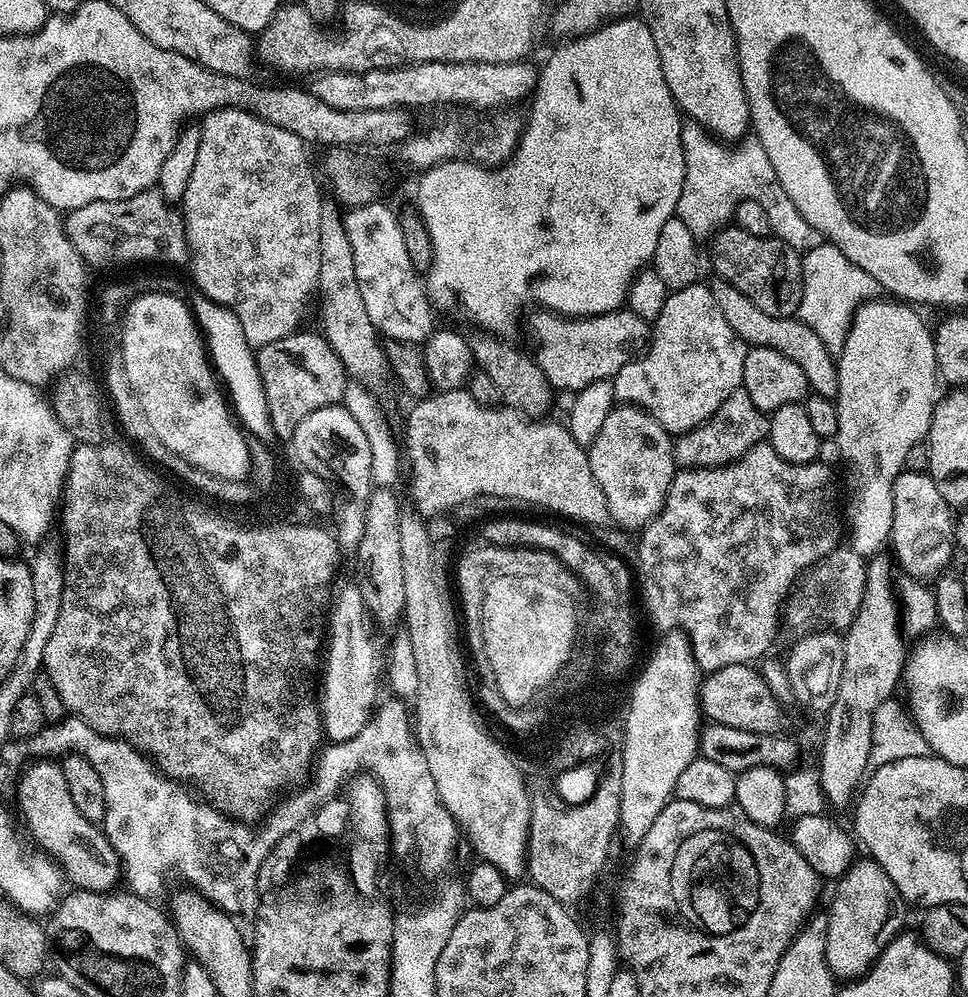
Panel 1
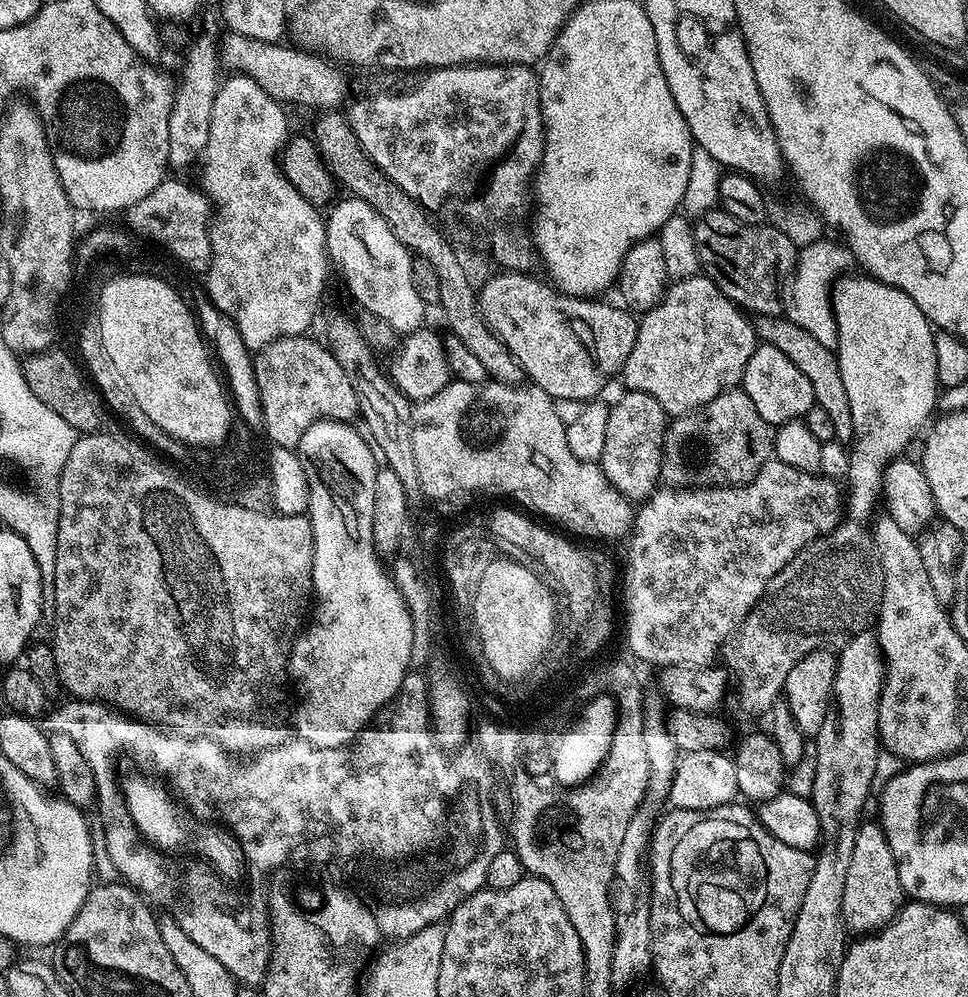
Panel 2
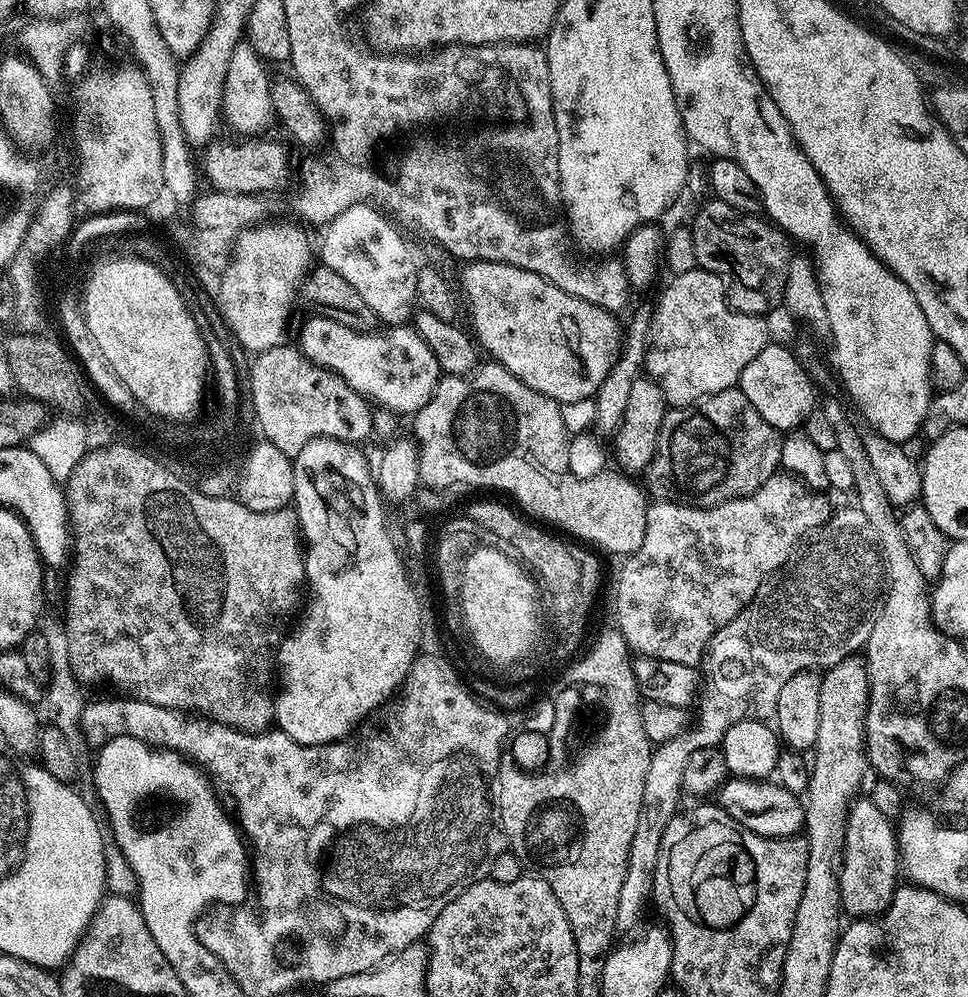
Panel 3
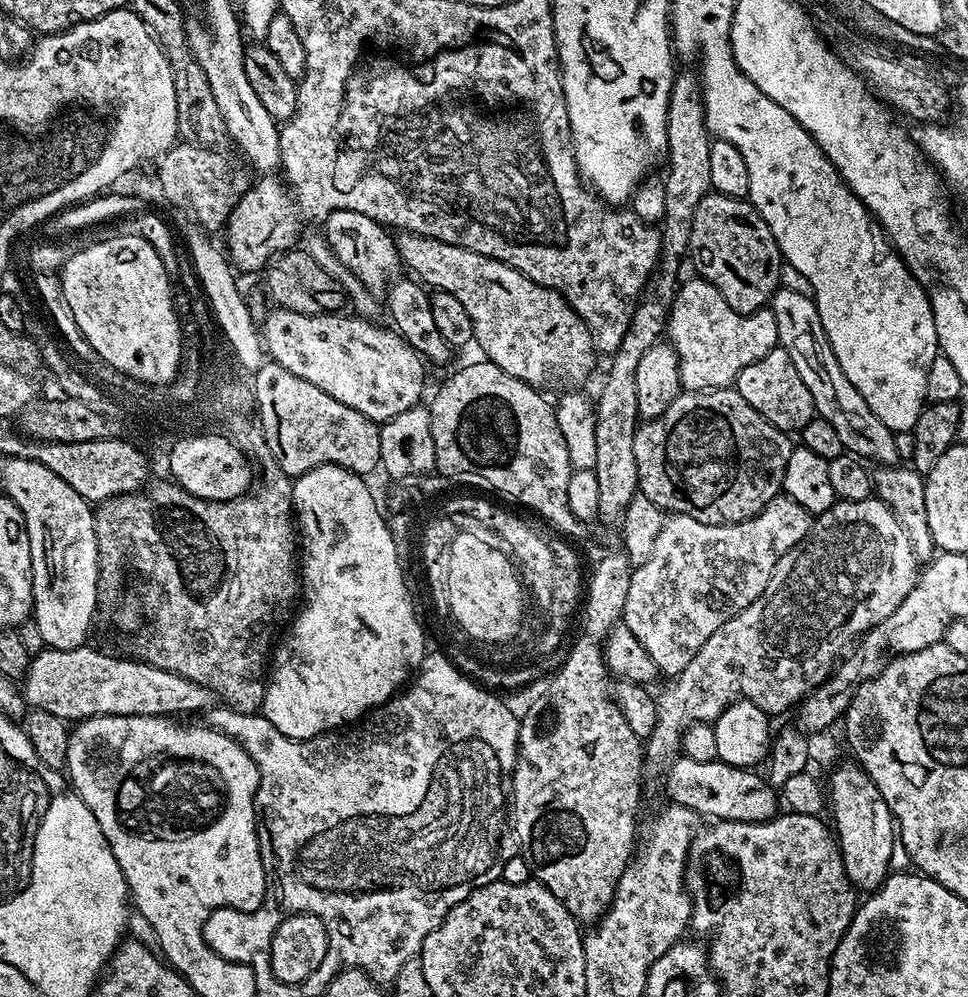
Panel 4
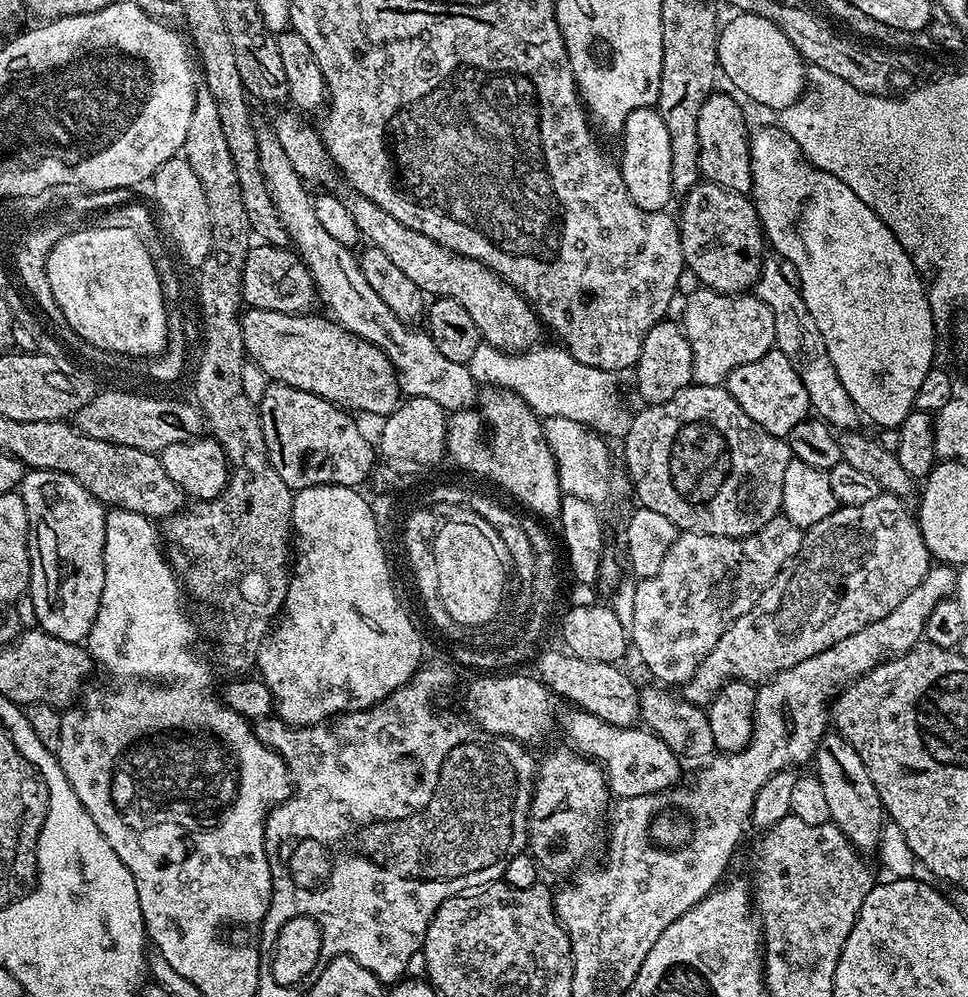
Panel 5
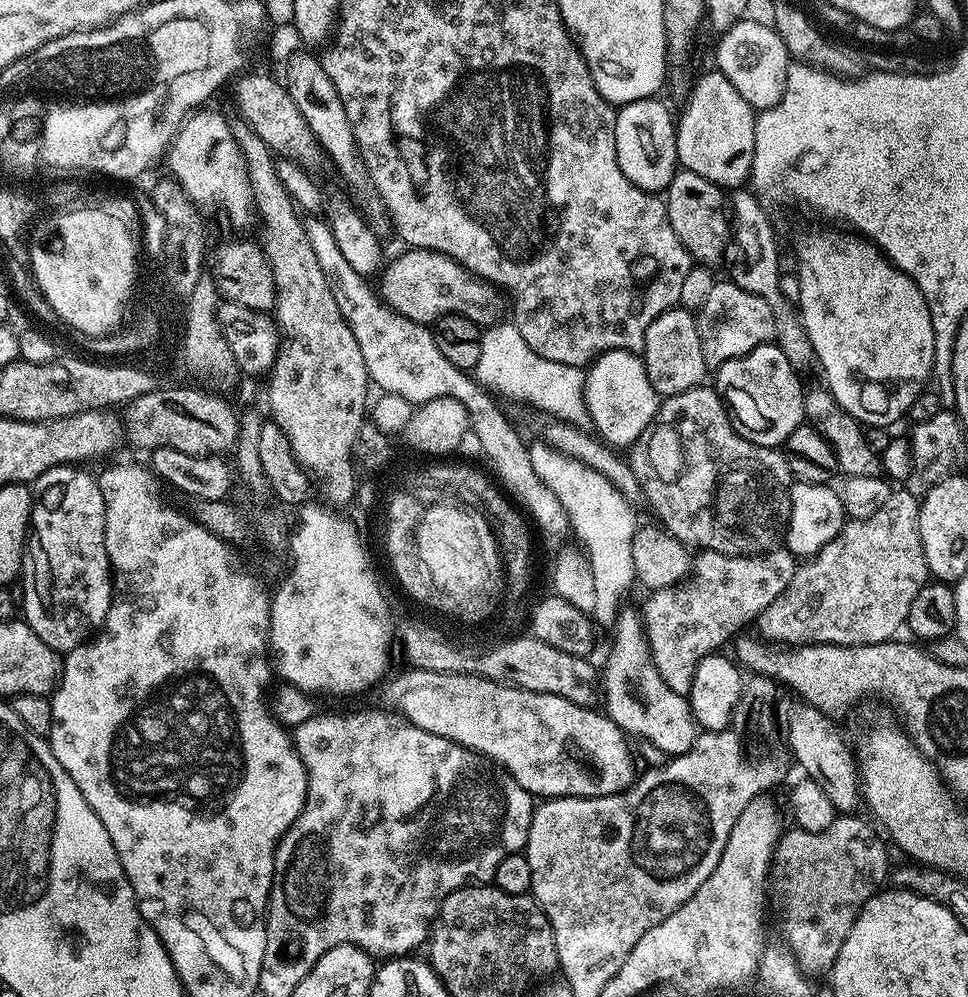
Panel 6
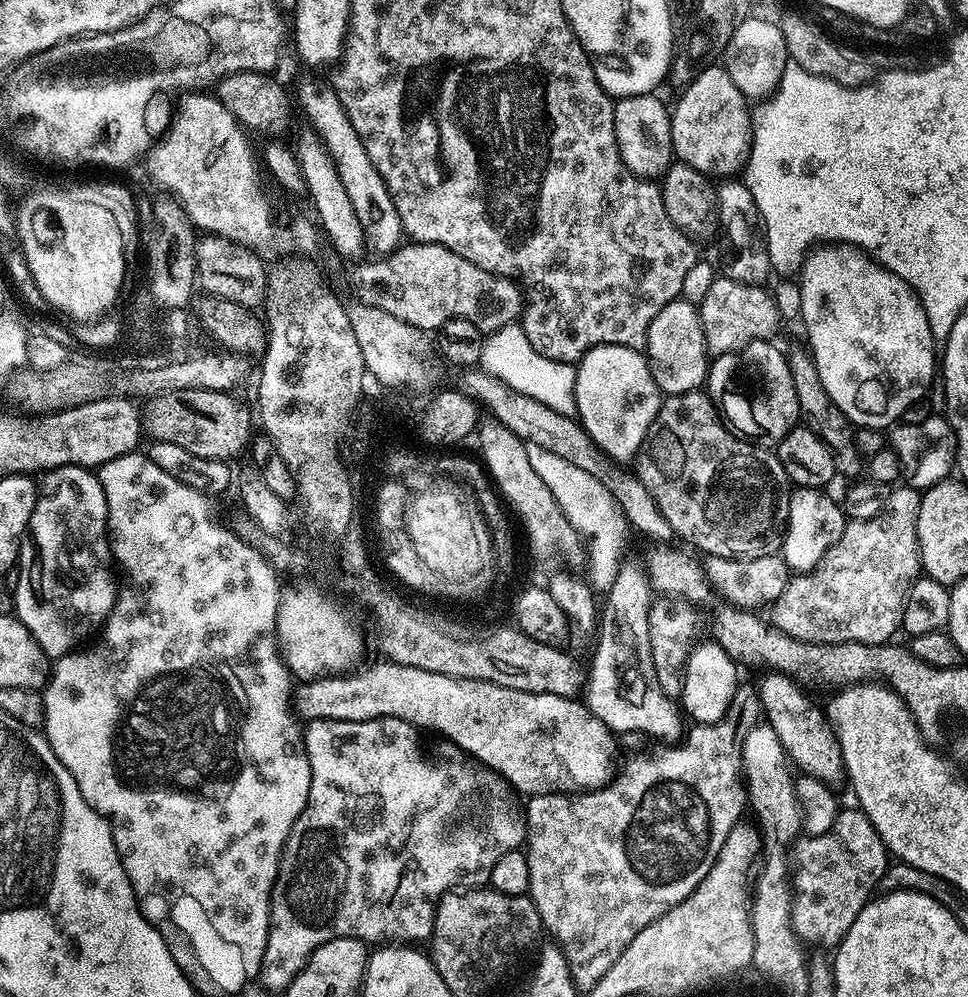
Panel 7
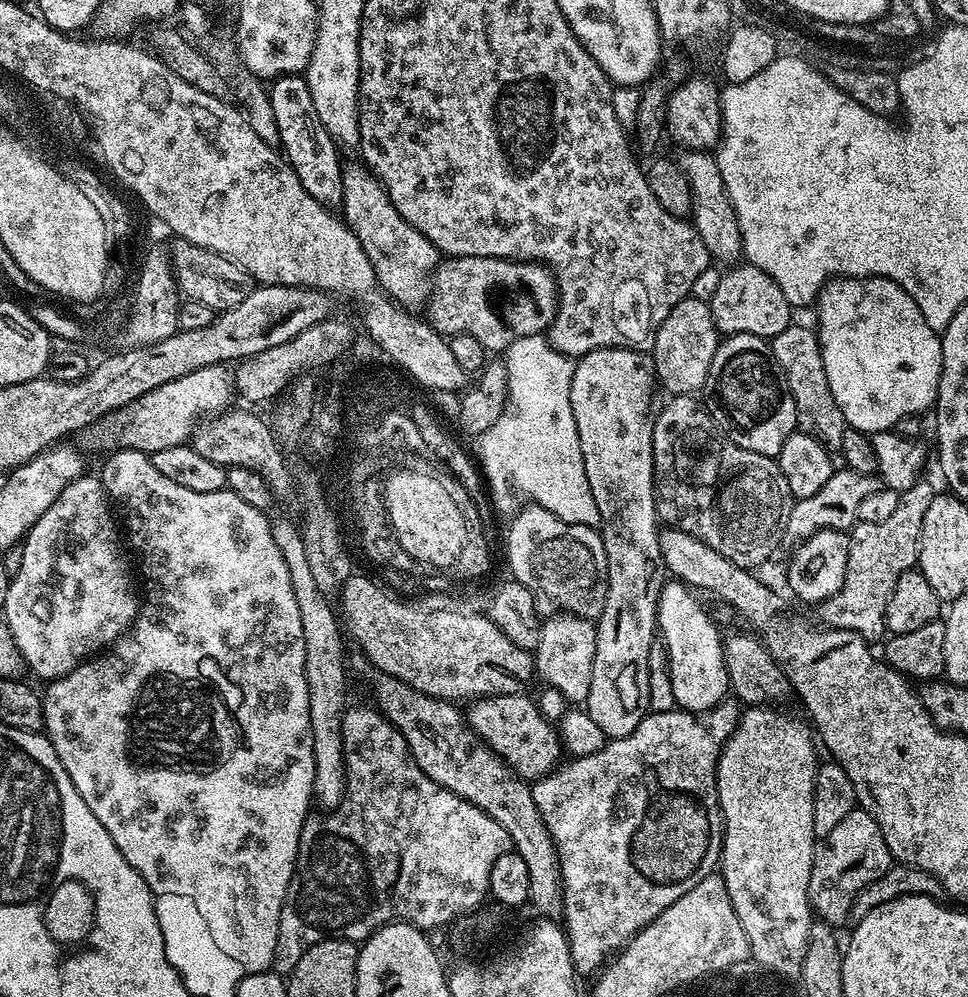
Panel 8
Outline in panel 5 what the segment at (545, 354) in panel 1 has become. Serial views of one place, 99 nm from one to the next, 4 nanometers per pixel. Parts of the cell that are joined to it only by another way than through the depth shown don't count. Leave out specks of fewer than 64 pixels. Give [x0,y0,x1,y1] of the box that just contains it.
[339,190,542,353]

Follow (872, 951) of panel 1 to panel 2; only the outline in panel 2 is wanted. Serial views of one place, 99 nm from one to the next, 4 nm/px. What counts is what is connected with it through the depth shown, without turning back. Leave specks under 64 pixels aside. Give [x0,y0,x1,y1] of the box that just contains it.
[842,823,906,934]

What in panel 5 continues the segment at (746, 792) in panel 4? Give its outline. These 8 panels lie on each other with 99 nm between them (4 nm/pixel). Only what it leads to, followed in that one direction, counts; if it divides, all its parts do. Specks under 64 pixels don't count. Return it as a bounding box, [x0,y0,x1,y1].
[562,708,681,799]

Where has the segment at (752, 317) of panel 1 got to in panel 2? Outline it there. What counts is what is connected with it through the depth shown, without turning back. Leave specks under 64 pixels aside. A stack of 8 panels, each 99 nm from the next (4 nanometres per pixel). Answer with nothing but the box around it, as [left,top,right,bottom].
[754,316,854,442]

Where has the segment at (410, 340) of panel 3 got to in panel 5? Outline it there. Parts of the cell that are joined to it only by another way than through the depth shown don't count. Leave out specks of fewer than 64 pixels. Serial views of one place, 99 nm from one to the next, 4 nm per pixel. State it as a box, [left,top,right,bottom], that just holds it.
[240,307,402,418]

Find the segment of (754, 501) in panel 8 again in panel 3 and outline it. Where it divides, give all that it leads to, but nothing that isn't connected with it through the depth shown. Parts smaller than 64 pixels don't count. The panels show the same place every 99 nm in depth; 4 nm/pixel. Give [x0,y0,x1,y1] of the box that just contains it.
[646,386,782,508]

